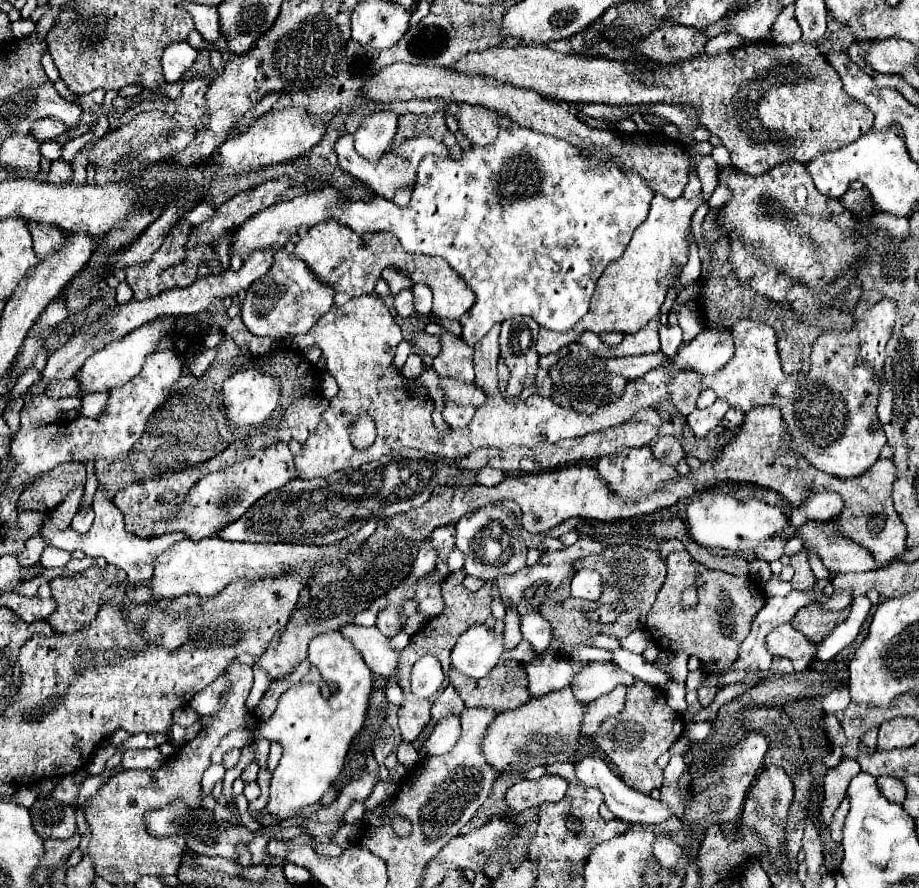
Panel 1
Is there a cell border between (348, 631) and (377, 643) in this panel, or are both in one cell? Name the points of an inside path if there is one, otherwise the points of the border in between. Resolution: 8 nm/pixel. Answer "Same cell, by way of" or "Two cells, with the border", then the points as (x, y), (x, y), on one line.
Same cell, by way of (363, 639)

